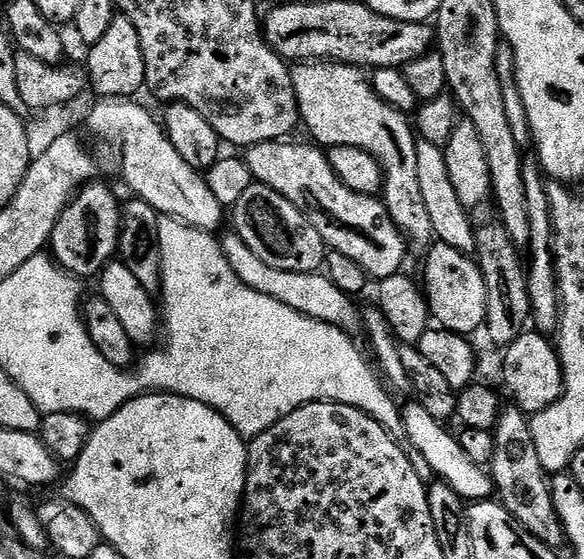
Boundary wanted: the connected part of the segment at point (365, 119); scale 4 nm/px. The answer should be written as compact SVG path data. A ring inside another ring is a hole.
M325 60L299 62L291 68L291 81L299 118L312 136L310 139L324 149L357 146L373 154L383 171L381 199L389 218L414 247L416 244L420 250L426 249L435 231L433 222L429 222L421 186L417 186L417 133L412 121L380 100L371 90L368 73L352 64L332 64Z

